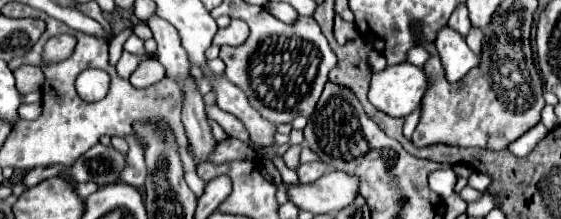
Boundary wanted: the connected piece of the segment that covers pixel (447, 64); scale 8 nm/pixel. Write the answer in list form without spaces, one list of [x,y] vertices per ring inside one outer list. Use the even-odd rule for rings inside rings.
[[[448,26],[442,34],[438,34],[436,50],[440,54],[440,62],[450,84],[460,82],[472,68],[480,65],[479,58],[476,58],[474,52],[466,46],[462,36],[458,36]]]

